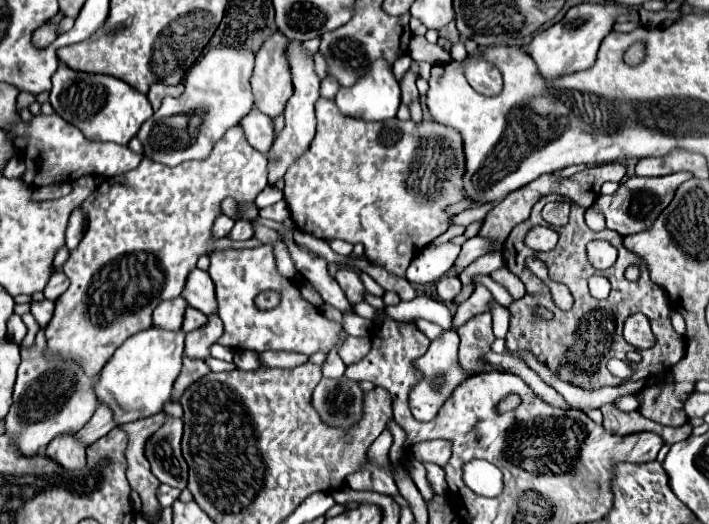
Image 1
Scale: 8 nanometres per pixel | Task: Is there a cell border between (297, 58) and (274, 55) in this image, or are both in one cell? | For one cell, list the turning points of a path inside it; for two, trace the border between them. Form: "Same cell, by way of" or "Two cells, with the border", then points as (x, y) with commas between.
Two cells, with the border (283, 114), (286, 104), (293, 94), (291, 70), (287, 54), (285, 53), (291, 41)

